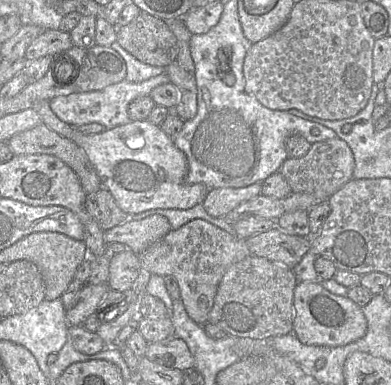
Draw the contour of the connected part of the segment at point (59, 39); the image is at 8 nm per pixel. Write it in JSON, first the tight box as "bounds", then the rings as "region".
{"bounds":[25,29,73,62],"region":[[[59,29],[45,30],[27,48],[25,58],[28,61],[51,55],[59,57],[59,62],[64,61],[67,56],[62,56],[68,49],[73,47],[69,32]]]}

